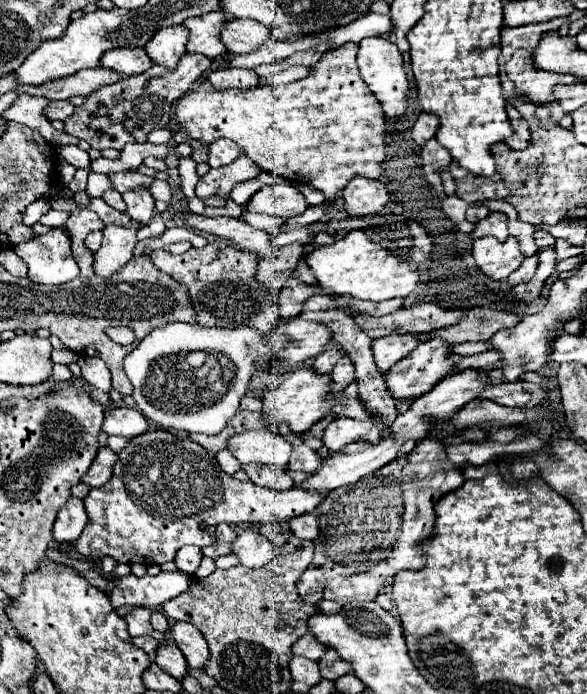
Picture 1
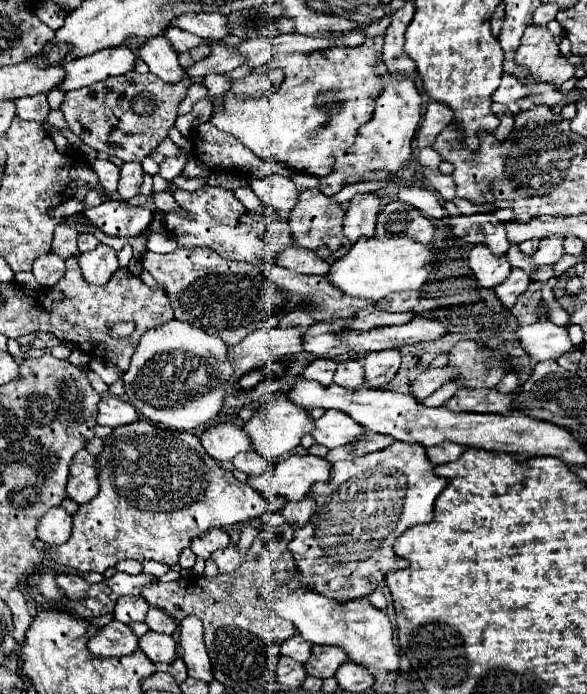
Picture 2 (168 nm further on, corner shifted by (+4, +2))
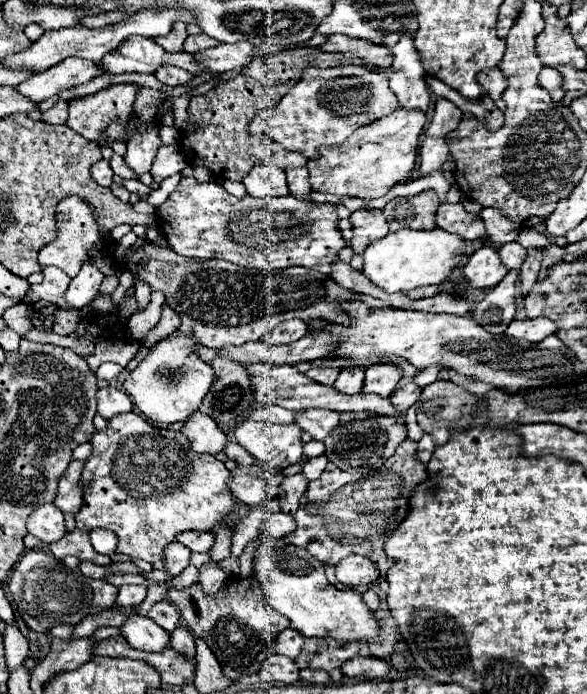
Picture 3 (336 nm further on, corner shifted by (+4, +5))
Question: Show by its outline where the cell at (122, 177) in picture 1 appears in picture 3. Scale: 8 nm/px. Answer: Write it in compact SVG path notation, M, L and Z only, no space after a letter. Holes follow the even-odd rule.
M101 159L99 163L95 163L95 165L91 167L91 177L93 177L93 181L95 181L97 185L109 187L109 185L113 183L113 171L111 171L111 167L109 167L109 161Z

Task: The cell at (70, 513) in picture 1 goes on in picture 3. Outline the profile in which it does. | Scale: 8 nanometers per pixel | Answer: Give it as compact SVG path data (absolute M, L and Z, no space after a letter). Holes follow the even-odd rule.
M53 503L49 505L41 505L37 507L27 521L27 529L33 537L41 539L43 543L53 543L59 541L67 531L65 531L65 521L63 521L63 513L57 511L57 507L53 507Z

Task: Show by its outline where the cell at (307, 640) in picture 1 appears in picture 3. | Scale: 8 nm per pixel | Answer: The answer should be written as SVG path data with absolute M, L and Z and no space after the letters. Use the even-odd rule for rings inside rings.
M289 627L289 629L285 629L285 631L281 631L277 635L277 639L275 639L275 651L279 655L295 659L299 655L301 647L303 647L303 641L305 641L305 637L297 629Z

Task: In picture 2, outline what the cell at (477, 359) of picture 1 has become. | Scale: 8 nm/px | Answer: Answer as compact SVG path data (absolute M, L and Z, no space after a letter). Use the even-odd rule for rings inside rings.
M443 366L443 368L427 368L425 372L421 372L417 376L417 380L411 384L411 394L417 400L423 400L427 396L431 396L437 388L441 388L443 384L451 382L455 378L455 368L453 366Z

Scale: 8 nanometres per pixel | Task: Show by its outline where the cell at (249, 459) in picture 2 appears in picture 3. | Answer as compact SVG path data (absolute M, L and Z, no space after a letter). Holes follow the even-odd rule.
M229 441L223 451L225 451L225 455L227 455L229 459L233 459L237 465L253 465L253 463L255 463L255 459L253 459L237 441Z

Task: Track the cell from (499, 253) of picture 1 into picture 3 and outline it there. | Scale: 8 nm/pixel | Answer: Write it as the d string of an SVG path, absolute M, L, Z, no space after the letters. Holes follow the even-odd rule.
M485 245L469 257L467 265L463 267L463 279L475 289L489 289L495 287L507 275L507 271L509 269L501 263L495 247Z

